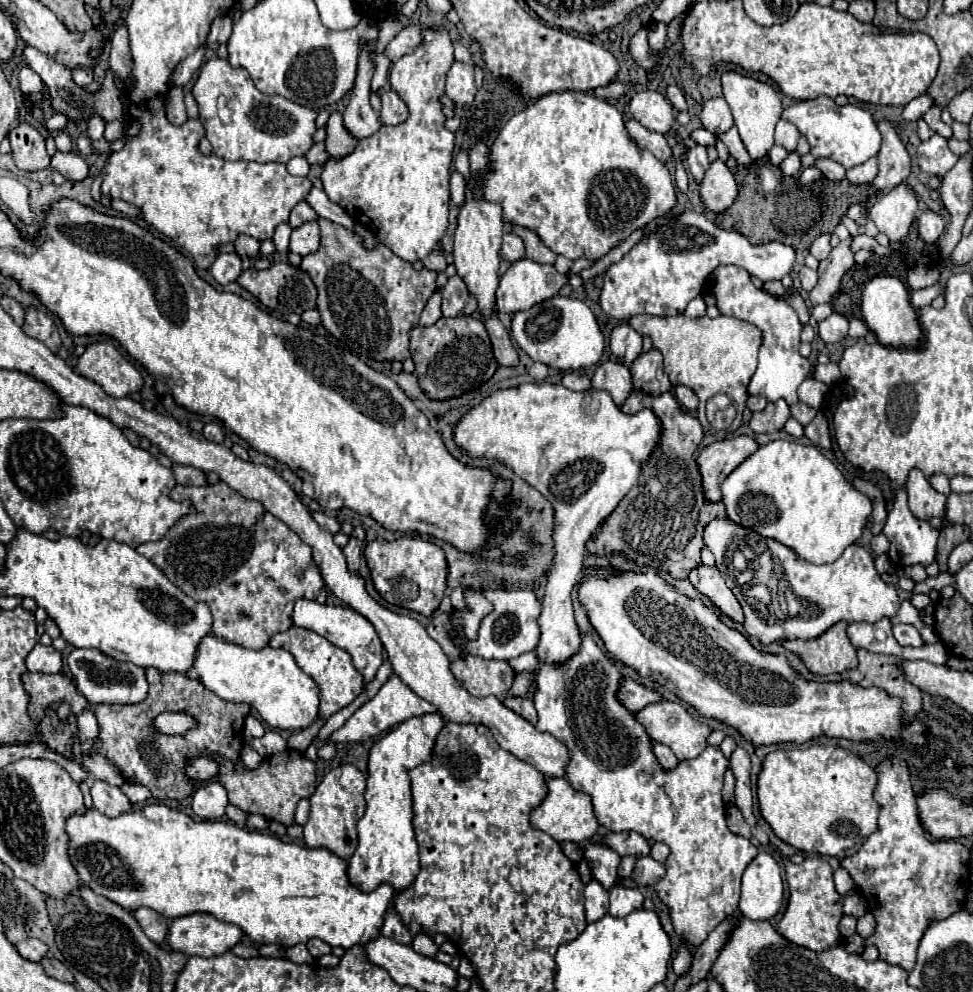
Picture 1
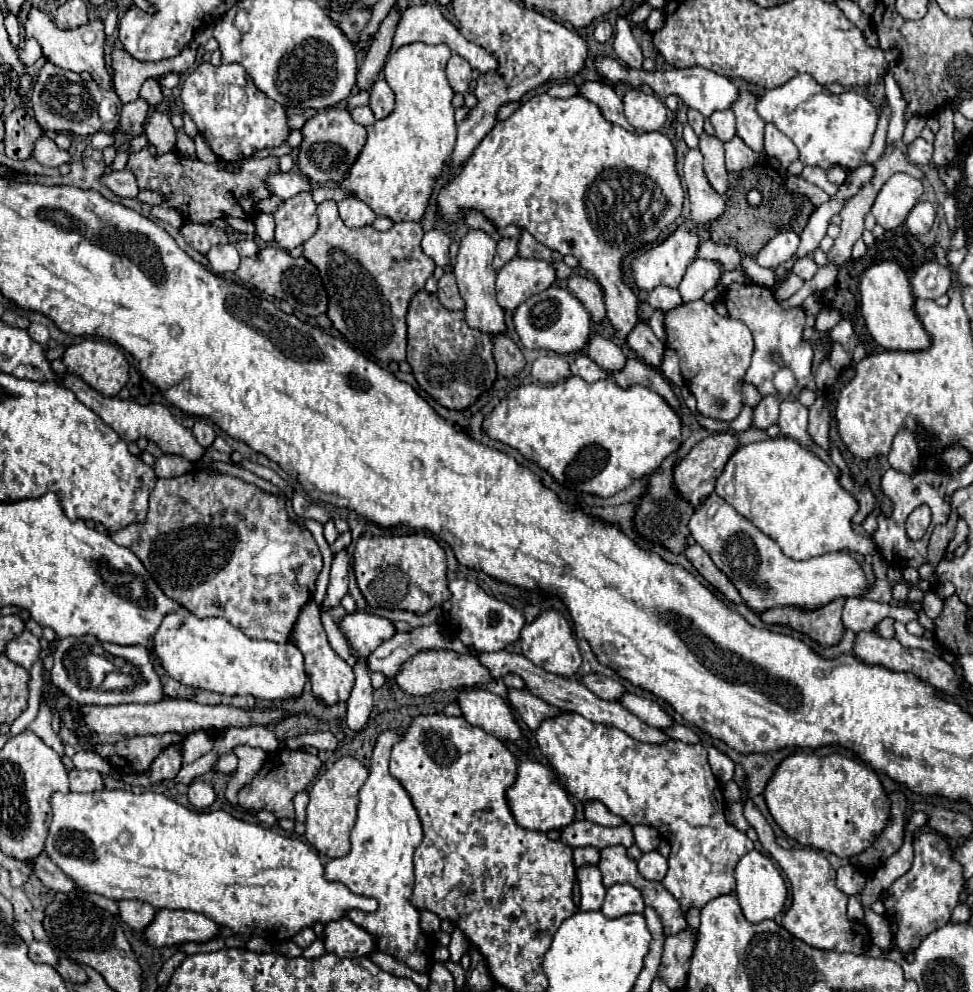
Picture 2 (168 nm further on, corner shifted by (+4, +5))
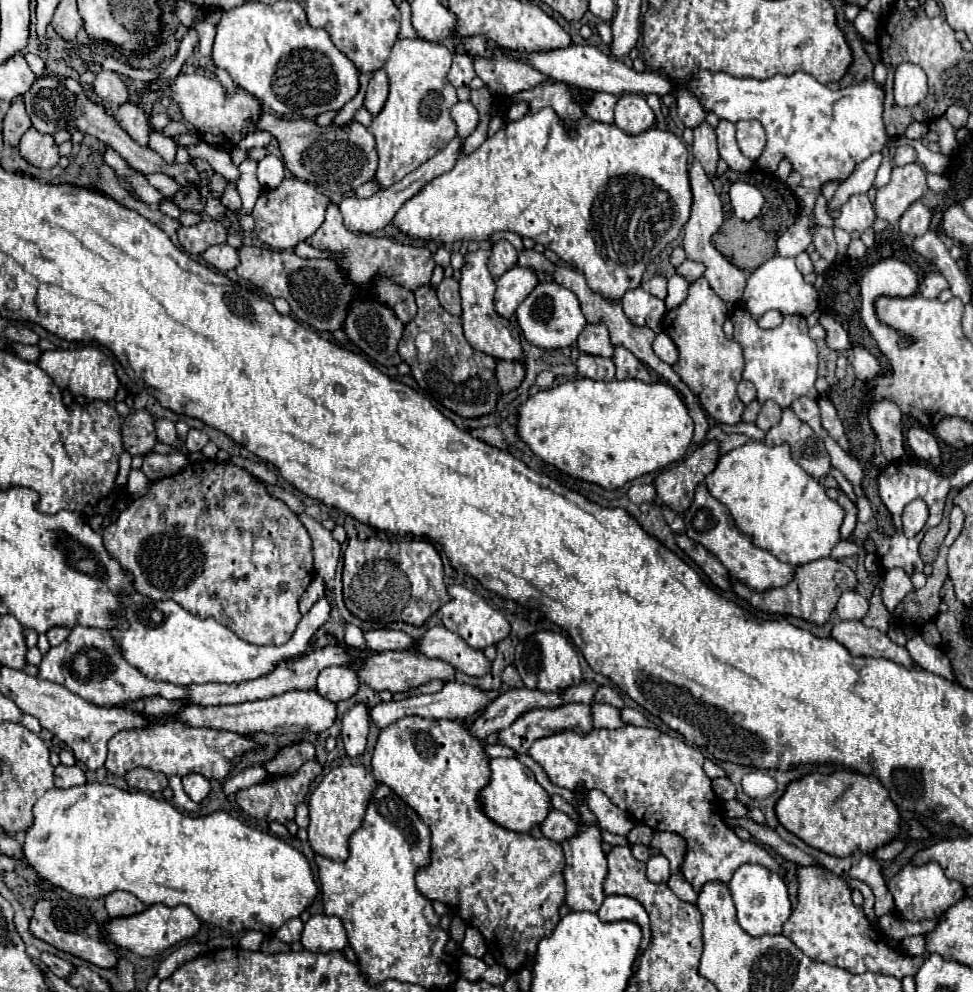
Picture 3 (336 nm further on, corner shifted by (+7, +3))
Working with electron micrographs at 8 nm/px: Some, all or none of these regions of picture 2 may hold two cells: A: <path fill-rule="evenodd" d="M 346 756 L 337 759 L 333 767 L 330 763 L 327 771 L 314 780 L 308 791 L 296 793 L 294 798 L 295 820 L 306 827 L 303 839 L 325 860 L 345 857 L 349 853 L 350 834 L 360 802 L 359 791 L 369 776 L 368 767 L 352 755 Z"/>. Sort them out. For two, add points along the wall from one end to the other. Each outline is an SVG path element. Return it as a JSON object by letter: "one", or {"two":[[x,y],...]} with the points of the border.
{"A":{"two":[[307,791],[308,801],[304,822]]}}

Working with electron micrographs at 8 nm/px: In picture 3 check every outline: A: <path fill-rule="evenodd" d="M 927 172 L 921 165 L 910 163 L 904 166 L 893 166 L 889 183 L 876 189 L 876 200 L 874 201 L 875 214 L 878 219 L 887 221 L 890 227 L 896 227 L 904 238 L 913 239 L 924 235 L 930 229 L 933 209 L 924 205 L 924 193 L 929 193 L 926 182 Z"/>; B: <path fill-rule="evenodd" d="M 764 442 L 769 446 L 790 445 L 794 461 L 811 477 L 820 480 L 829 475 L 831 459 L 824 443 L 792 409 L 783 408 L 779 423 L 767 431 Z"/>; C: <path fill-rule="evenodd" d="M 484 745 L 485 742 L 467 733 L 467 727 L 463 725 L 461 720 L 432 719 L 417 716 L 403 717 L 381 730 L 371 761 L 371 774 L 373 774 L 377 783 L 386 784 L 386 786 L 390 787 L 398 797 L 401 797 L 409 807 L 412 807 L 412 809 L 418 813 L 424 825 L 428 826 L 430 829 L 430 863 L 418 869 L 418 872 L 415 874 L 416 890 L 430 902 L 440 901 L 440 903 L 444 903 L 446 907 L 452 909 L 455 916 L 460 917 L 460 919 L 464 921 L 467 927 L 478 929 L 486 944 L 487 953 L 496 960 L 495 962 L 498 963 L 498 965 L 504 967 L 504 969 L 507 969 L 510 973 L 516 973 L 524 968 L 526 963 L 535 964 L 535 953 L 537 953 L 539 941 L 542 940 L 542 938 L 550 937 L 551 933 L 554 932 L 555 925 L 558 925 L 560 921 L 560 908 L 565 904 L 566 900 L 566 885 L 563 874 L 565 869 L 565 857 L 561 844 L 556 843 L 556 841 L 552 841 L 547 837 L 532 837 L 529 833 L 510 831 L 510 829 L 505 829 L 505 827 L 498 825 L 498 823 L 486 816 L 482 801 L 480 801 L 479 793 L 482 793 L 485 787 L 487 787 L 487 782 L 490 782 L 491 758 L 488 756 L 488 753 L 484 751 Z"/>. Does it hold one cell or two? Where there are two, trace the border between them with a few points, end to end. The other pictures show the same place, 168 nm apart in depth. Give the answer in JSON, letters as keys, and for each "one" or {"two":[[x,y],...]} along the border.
{"A":{"two":[[923,199],[916,200],[901,215],[897,226]]},"B":"one","C":"one"}

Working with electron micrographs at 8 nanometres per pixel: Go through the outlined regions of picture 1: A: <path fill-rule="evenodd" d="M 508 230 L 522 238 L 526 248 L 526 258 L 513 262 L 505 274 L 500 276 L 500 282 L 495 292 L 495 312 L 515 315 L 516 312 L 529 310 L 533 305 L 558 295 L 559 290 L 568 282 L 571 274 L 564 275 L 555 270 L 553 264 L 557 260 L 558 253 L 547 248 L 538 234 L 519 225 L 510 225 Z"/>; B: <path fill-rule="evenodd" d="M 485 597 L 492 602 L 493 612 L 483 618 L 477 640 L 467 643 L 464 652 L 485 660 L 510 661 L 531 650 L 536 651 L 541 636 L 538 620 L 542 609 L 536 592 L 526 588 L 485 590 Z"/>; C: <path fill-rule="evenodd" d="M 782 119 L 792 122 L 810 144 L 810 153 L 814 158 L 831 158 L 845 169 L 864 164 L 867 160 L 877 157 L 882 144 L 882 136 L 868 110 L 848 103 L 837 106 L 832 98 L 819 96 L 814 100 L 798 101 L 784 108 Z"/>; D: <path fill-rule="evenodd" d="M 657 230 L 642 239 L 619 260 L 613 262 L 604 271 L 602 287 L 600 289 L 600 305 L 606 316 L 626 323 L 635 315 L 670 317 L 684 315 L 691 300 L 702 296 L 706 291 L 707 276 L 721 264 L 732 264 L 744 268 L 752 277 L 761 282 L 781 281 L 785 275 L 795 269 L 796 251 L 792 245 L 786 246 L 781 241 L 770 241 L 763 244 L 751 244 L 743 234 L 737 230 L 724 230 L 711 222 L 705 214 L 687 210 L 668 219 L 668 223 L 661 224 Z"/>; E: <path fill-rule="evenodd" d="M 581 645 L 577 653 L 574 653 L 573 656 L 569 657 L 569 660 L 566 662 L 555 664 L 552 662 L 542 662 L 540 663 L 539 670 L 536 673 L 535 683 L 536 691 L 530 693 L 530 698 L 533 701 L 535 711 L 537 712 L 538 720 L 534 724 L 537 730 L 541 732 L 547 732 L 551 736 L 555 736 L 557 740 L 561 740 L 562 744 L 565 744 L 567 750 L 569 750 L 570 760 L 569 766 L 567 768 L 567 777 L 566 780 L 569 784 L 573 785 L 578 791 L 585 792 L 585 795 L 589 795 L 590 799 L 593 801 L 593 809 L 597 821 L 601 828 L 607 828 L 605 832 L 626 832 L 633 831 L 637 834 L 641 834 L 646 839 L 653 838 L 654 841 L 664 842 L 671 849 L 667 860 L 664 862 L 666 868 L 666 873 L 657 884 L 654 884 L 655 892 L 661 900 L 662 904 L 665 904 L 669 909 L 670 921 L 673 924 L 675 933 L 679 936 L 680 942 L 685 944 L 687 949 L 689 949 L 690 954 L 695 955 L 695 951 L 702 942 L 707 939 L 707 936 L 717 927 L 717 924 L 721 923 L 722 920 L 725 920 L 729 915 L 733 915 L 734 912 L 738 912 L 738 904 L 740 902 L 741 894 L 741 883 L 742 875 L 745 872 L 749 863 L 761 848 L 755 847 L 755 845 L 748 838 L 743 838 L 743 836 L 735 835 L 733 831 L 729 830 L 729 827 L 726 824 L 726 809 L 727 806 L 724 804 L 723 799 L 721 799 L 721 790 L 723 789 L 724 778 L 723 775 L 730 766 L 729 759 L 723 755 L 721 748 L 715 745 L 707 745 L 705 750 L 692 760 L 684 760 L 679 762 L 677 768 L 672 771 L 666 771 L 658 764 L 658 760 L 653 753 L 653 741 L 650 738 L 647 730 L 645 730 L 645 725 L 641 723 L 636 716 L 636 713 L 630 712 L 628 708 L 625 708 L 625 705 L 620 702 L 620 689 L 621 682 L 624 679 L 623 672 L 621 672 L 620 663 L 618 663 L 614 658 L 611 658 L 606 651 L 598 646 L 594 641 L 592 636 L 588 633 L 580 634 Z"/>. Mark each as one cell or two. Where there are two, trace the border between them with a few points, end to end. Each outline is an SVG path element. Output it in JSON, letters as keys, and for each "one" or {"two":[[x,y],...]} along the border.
{"A":{"two":[[526,257],[539,262],[552,265]]},"B":"one","C":"one","D":"one","E":"one"}

